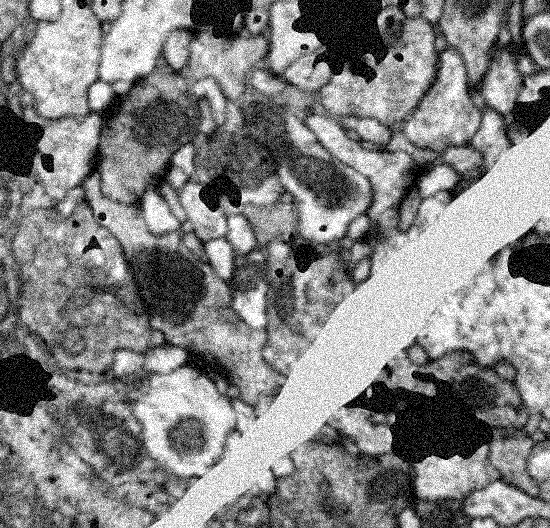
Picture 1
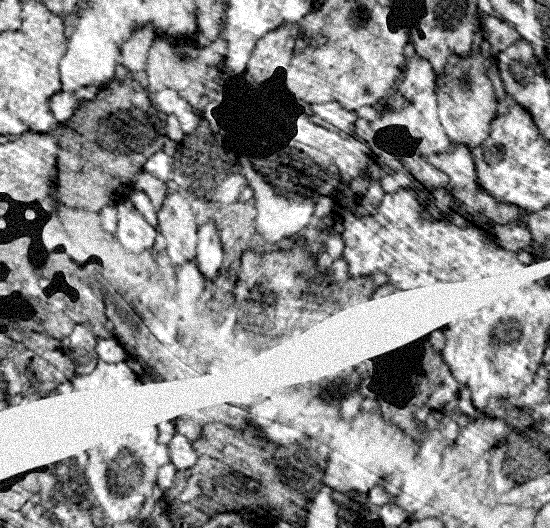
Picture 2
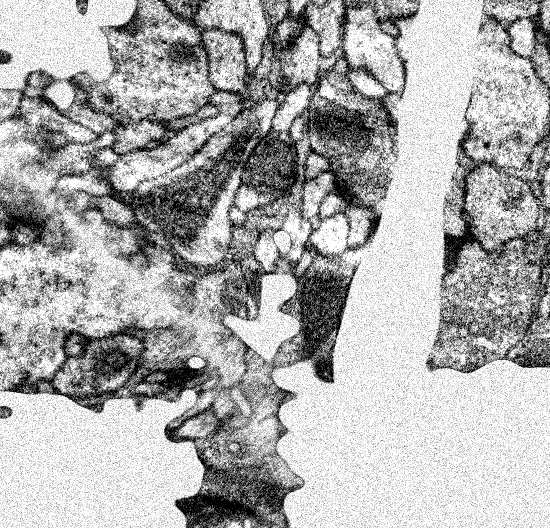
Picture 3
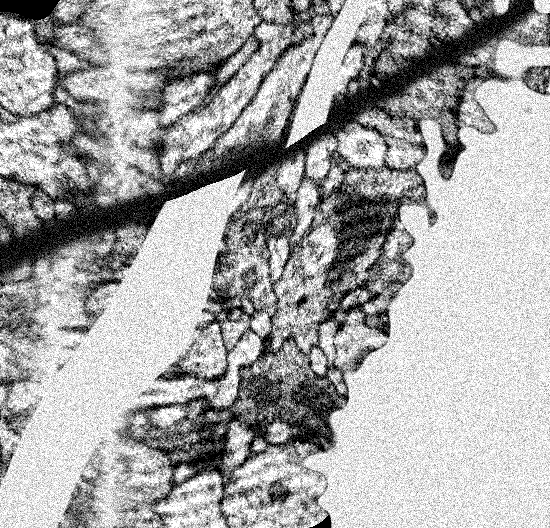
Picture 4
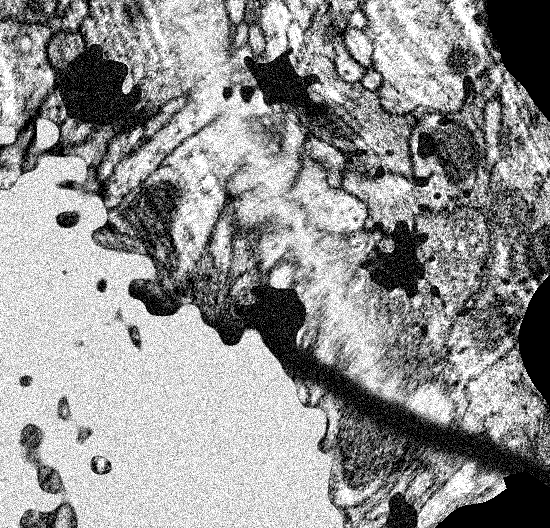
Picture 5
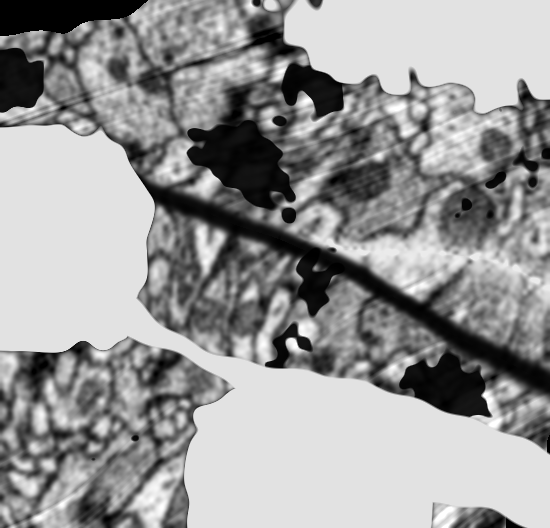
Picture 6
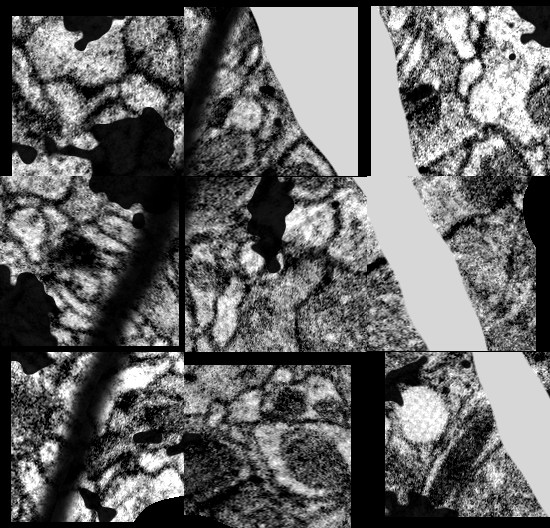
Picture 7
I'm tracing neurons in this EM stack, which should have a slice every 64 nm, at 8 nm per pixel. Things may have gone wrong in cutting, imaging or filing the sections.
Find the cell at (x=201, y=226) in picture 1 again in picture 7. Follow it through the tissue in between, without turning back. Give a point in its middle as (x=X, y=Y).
(x=252, y=260)

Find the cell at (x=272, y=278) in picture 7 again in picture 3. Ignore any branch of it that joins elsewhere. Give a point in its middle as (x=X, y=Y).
(x=300, y=270)

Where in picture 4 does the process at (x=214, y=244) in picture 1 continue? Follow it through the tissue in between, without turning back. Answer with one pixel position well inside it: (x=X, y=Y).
(x=308, y=199)

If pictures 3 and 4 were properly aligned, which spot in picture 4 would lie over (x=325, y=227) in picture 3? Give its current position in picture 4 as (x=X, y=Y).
(x=352, y=132)

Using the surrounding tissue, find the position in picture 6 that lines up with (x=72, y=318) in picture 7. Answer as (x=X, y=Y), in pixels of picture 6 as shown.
(x=51, y=437)

